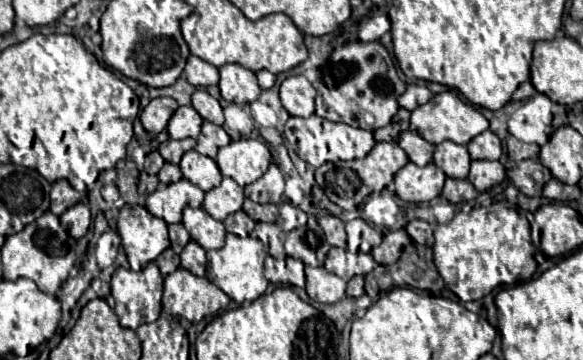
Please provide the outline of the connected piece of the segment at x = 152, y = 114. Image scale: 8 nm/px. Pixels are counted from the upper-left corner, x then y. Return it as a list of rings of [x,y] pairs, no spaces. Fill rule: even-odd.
[[[161,96],[151,100],[145,110],[141,112],[141,124],[149,134],[159,134],[161,130],[167,128],[173,112],[179,108],[179,104],[173,98]]]

